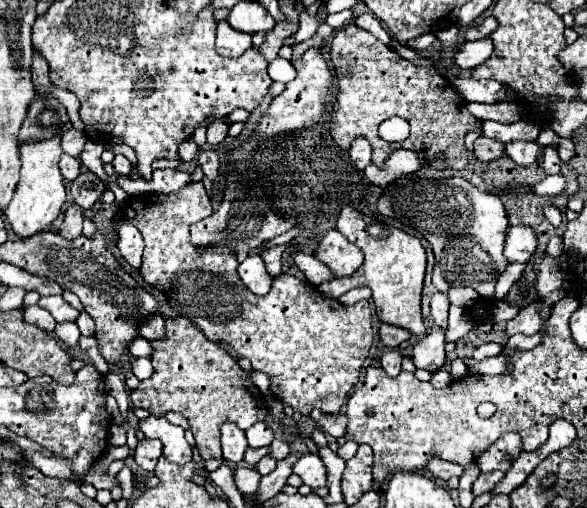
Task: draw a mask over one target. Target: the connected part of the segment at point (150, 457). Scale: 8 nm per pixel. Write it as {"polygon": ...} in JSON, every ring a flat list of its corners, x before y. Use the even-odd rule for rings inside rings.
{"polygon":[[140,440,138,448,134,452,134,458,138,466,146,472,152,472,156,468,158,458,162,456,162,444,160,440]]}

